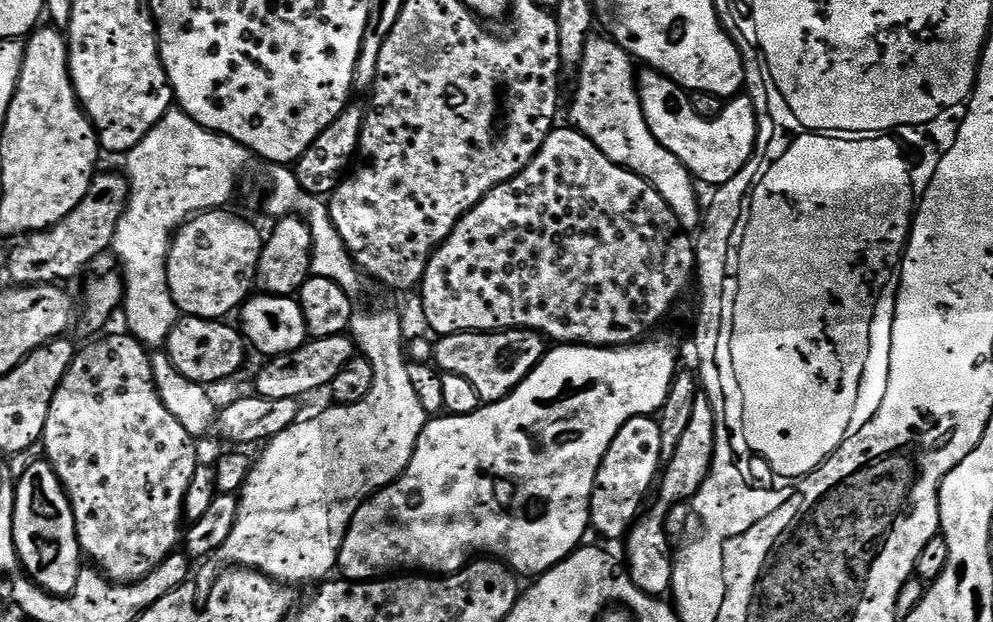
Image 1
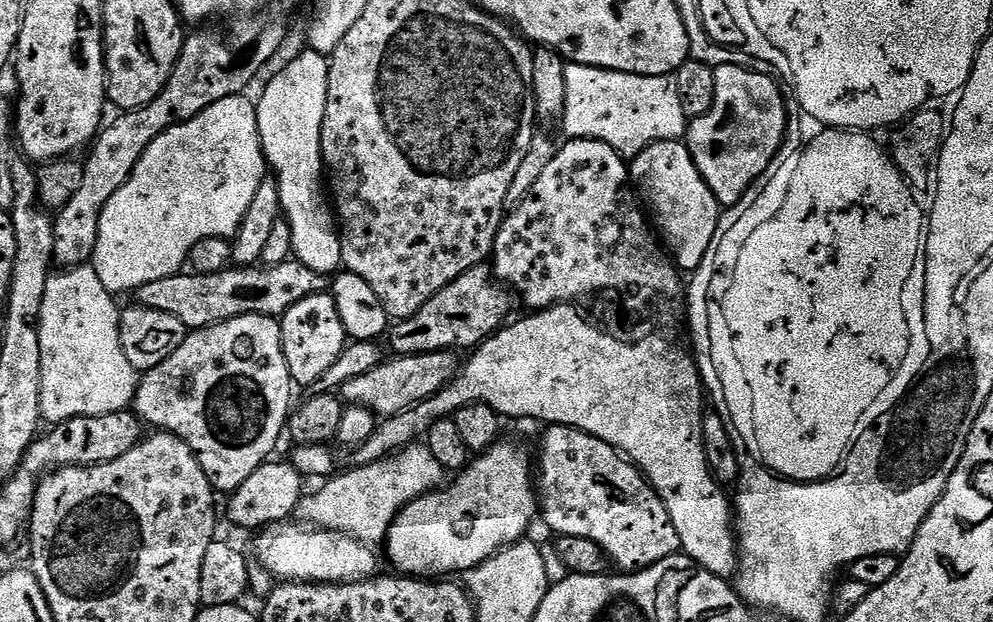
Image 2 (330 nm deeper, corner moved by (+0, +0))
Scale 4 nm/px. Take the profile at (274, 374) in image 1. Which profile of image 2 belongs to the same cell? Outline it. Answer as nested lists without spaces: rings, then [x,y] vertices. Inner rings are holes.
[[[487,263],[479,264],[466,270],[466,274],[454,278],[450,286],[438,290],[438,294],[434,294],[434,298],[430,298],[430,302],[418,310],[418,314],[395,321],[386,333],[387,347],[392,347],[393,353],[402,356],[460,348],[475,349],[489,336],[500,331],[509,319],[507,316],[512,308],[511,298],[509,289],[496,279],[491,267]]]

